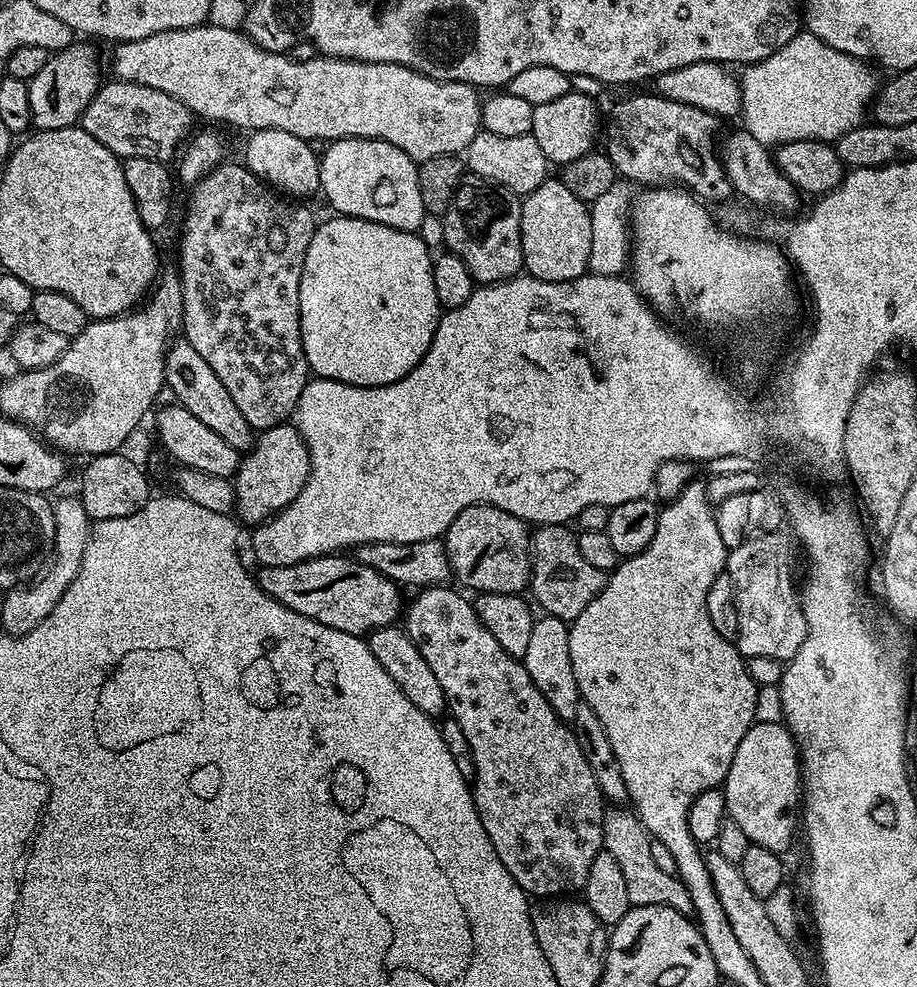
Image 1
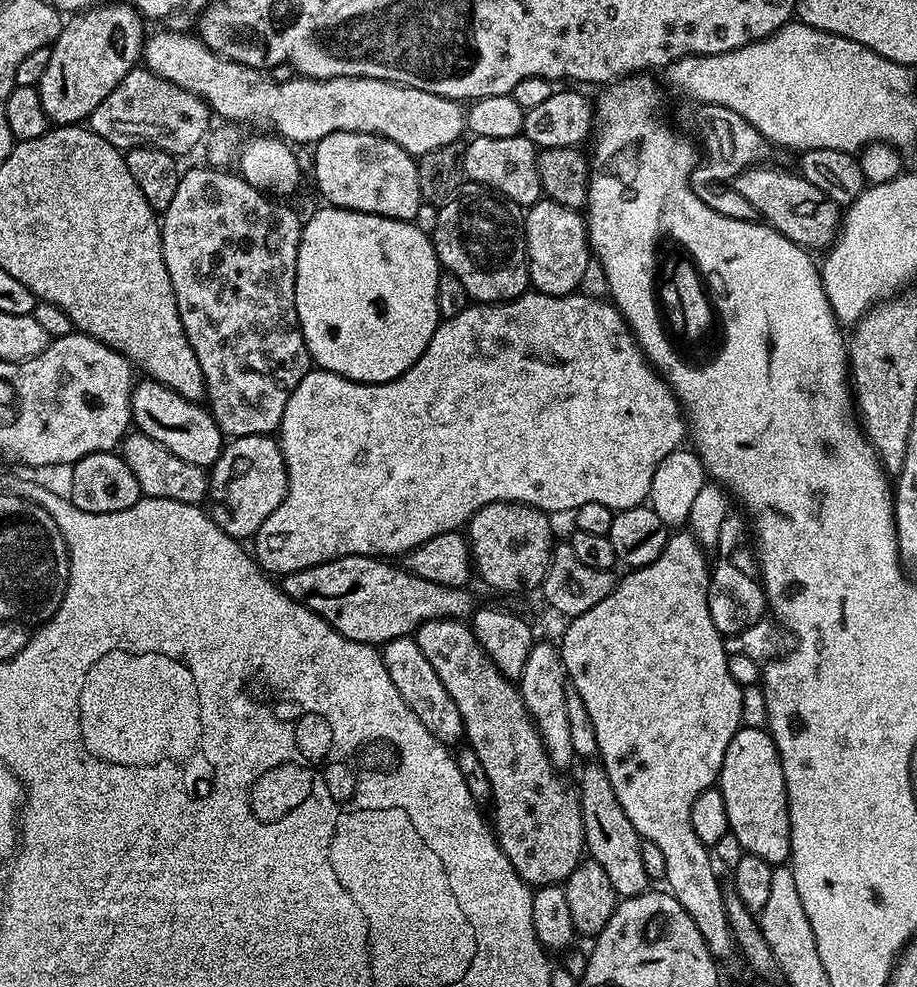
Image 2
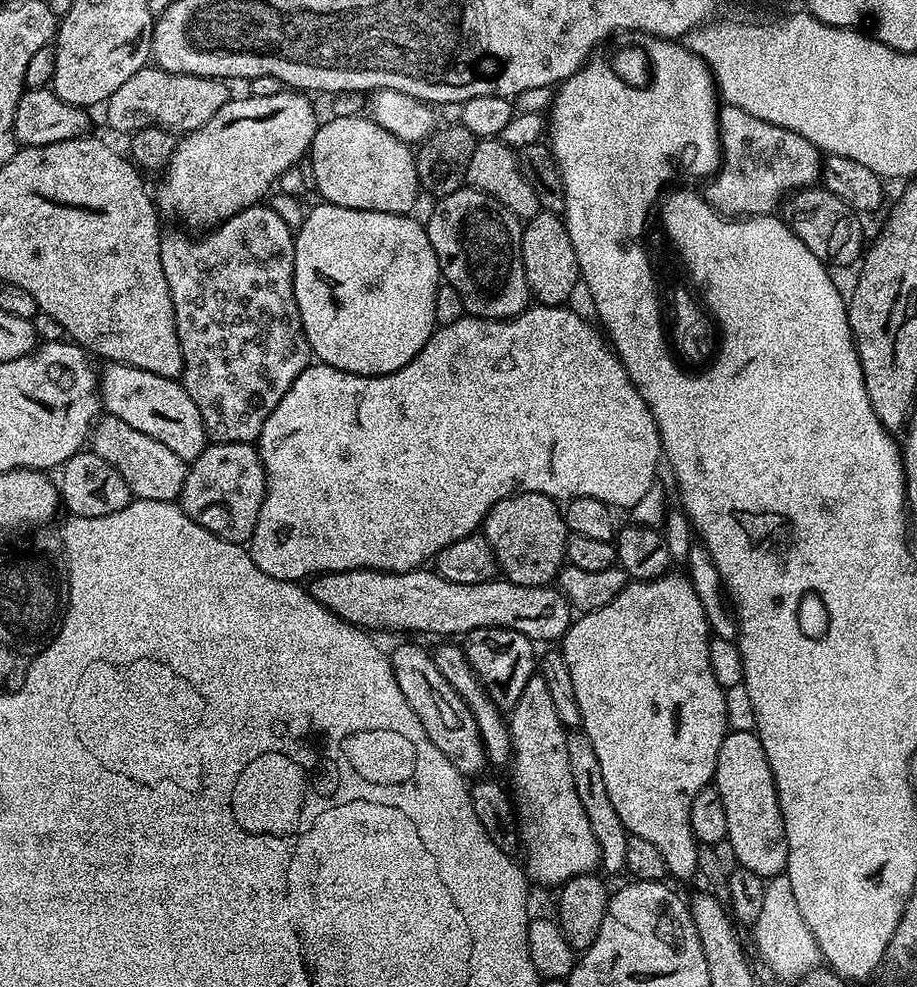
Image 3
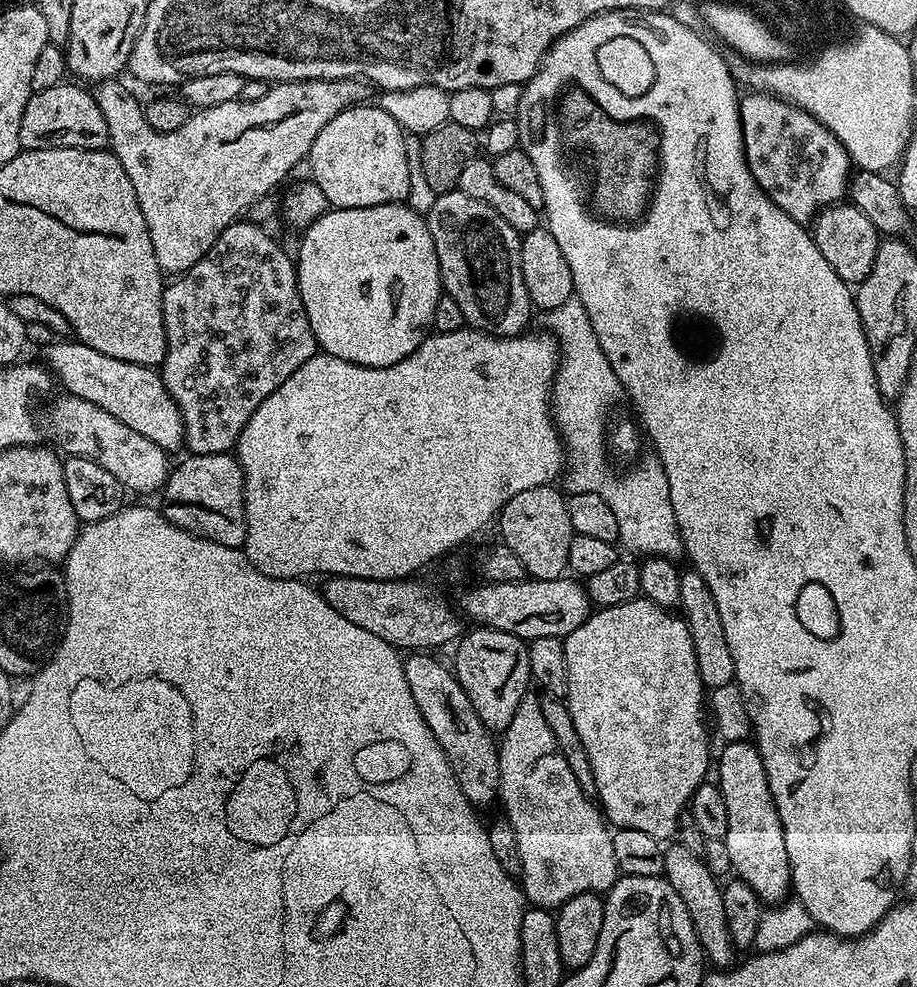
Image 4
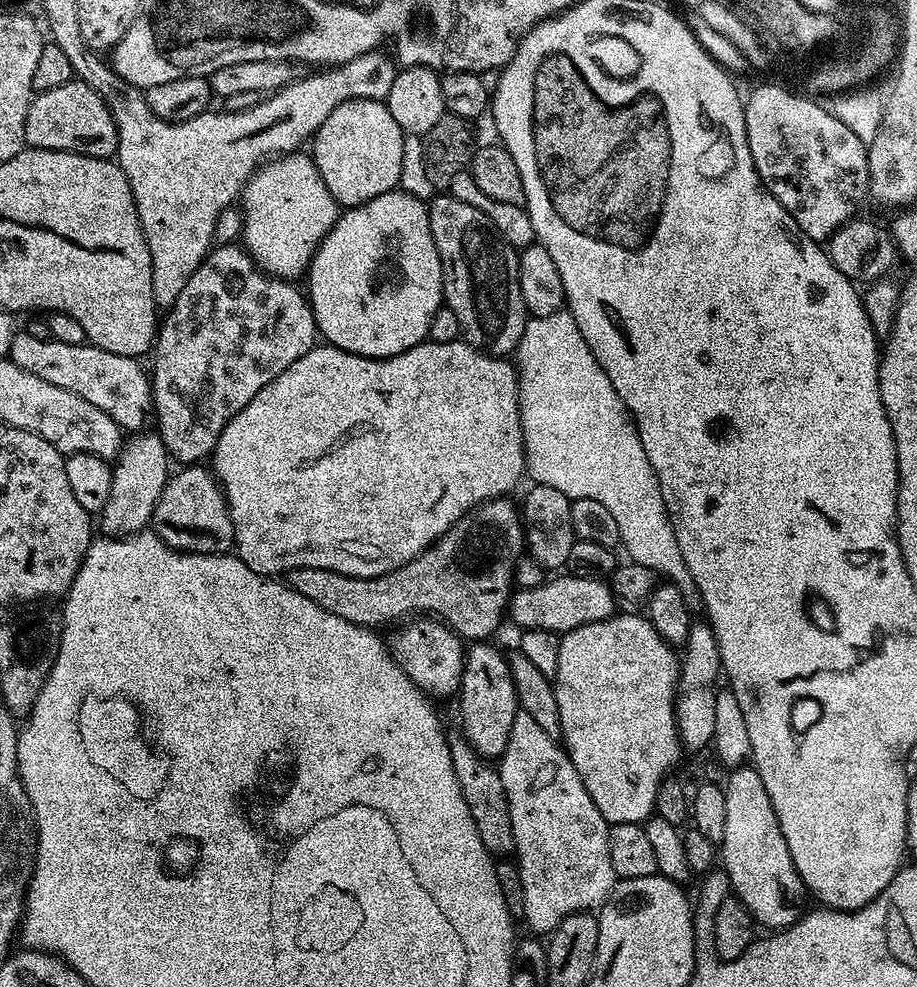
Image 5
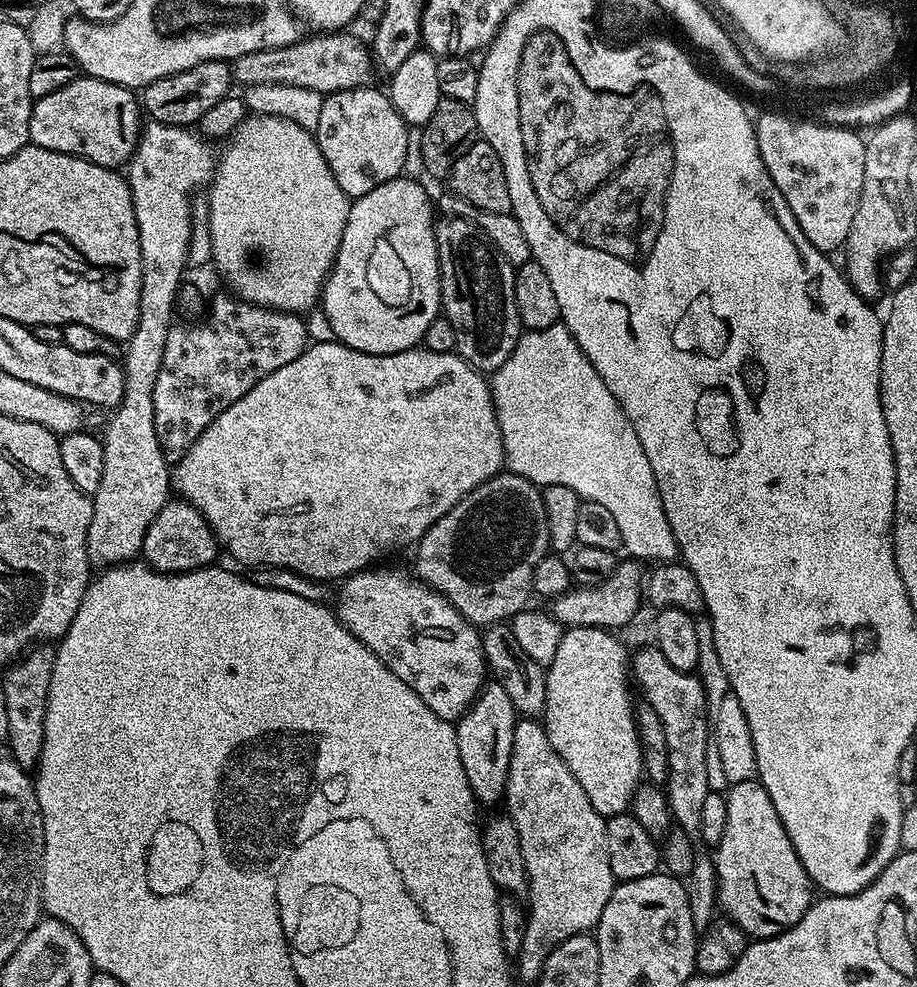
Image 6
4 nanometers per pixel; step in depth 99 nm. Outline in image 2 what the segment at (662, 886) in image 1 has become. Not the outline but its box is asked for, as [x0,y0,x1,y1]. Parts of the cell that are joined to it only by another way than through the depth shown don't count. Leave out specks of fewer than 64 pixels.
[580,762,650,897]

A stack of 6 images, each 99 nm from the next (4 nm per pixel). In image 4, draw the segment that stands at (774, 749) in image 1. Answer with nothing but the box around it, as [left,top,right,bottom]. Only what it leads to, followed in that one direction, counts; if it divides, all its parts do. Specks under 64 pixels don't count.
[714,740,792,906]

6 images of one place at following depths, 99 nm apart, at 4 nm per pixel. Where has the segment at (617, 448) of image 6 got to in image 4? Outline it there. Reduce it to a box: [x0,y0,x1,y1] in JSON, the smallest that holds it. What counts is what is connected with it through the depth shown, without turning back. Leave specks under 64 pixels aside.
[543,299,684,562]

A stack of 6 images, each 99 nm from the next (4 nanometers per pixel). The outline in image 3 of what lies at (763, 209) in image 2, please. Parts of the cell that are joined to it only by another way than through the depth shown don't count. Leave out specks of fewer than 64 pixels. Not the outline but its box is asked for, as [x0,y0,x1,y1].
[787,186,866,269]

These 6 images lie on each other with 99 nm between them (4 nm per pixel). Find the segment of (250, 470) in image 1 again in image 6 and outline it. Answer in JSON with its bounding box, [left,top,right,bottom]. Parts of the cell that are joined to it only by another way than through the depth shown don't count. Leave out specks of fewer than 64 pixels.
[142,498,221,574]

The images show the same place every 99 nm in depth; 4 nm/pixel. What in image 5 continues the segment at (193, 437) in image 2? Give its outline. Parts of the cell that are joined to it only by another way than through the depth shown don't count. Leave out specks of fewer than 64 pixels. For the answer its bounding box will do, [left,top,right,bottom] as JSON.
[10,334,153,431]

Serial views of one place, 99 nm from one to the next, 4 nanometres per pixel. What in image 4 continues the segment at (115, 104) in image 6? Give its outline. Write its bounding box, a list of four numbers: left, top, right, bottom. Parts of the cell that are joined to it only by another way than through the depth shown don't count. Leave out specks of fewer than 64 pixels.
[21,82,110,150]

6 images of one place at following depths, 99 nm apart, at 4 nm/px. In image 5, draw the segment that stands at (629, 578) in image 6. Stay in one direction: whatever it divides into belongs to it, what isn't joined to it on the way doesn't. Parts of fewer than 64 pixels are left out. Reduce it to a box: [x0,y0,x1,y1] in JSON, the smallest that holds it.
[507,574,618,634]

